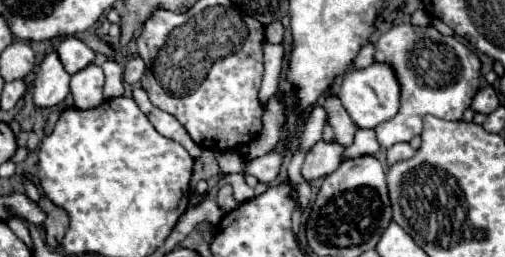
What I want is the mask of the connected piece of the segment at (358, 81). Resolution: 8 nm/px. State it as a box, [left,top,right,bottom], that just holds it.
[339,62,401,128]

